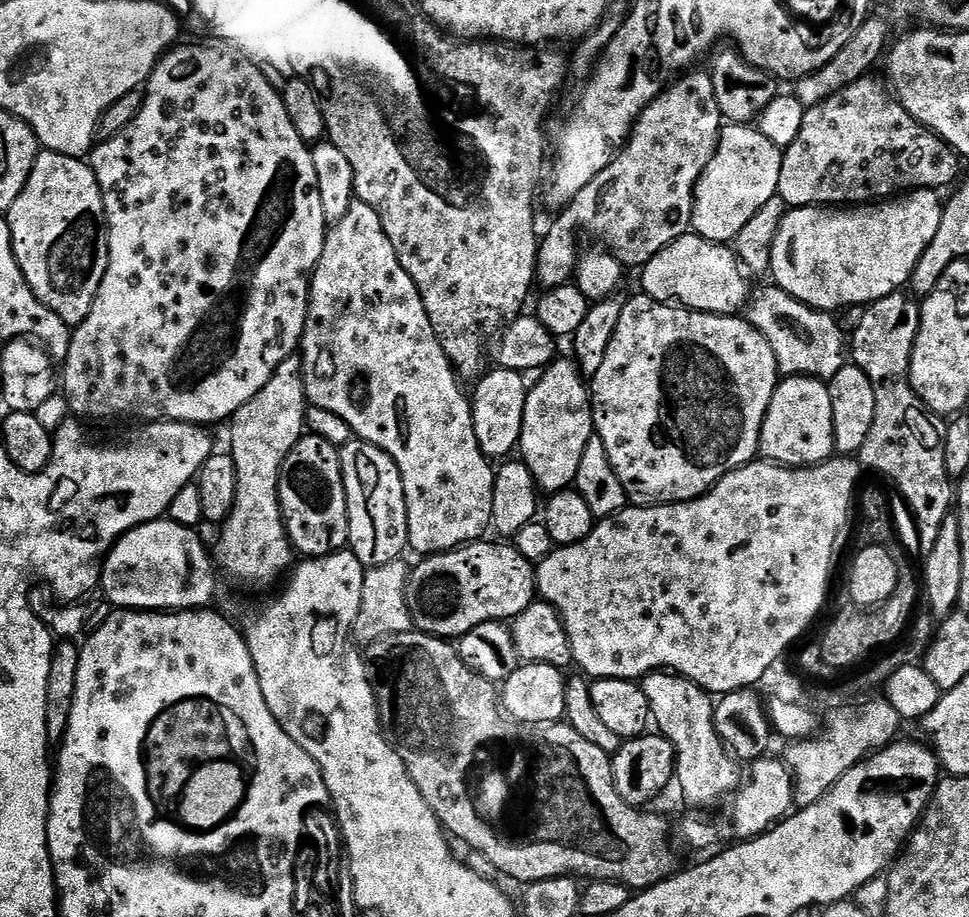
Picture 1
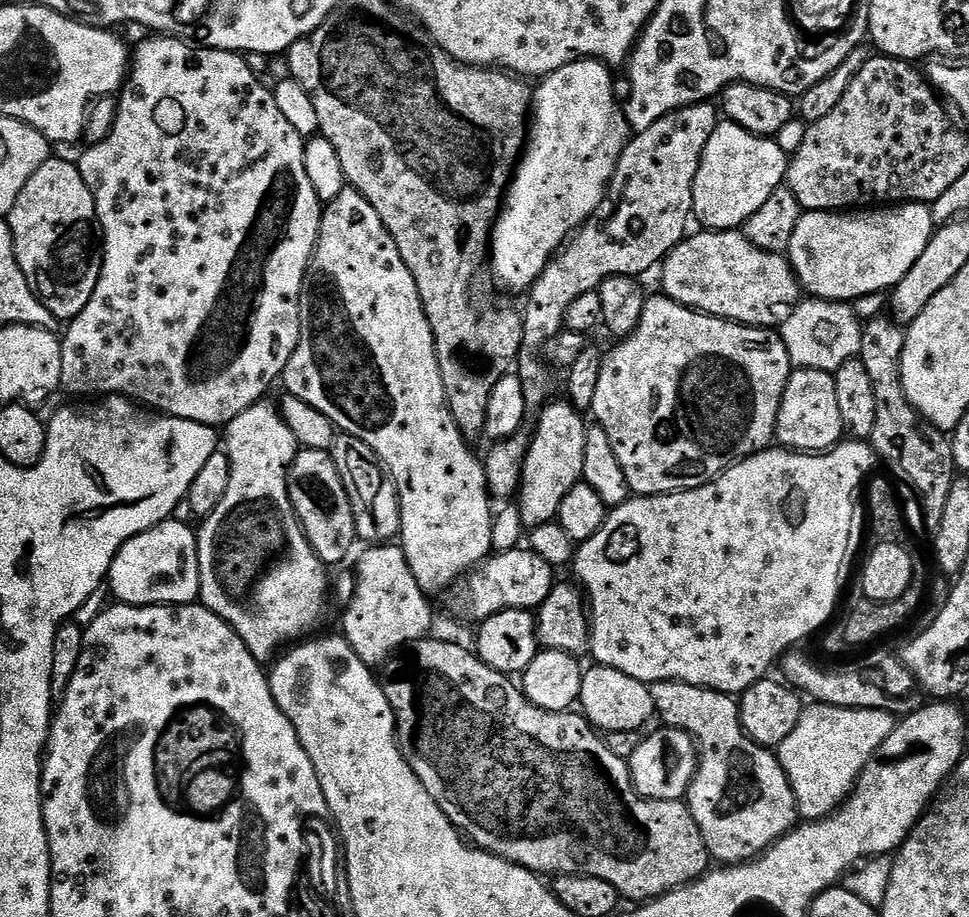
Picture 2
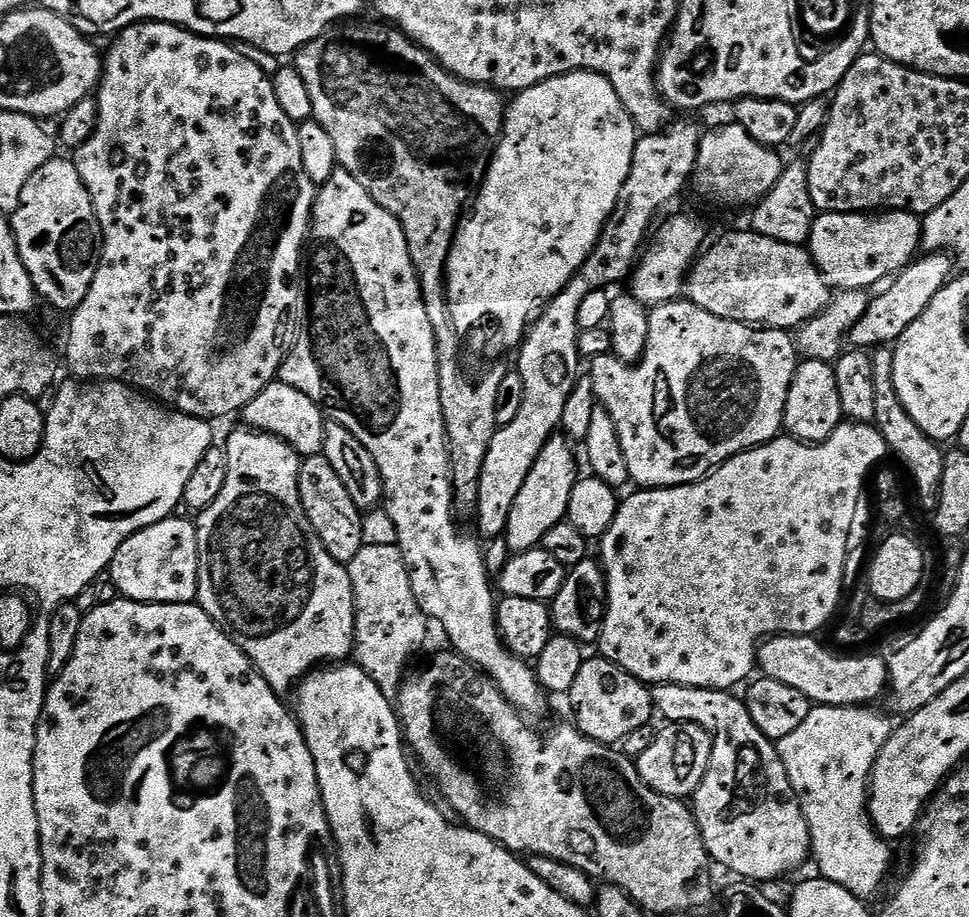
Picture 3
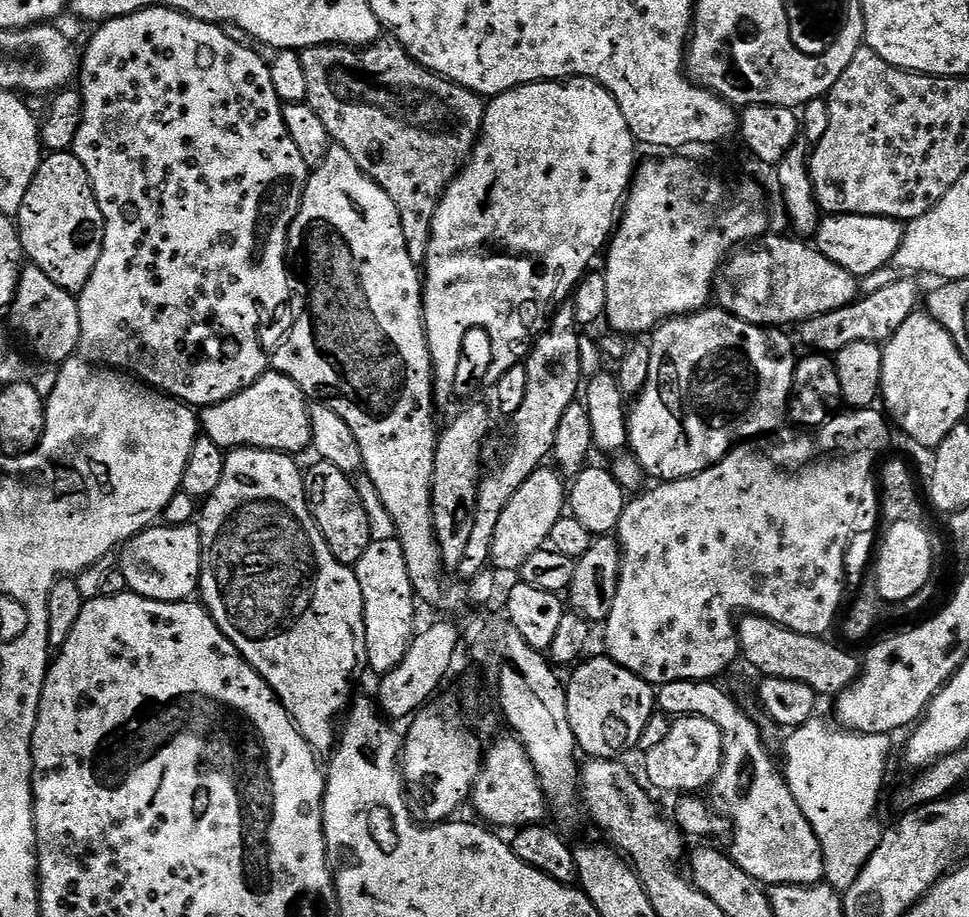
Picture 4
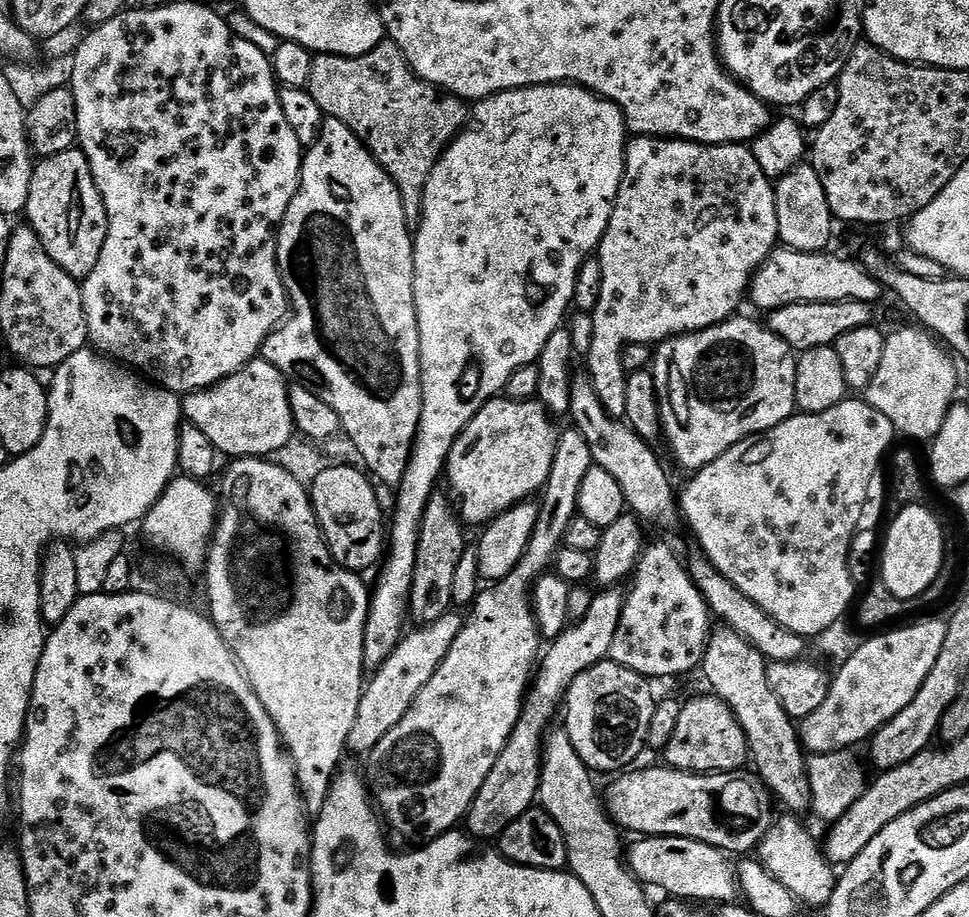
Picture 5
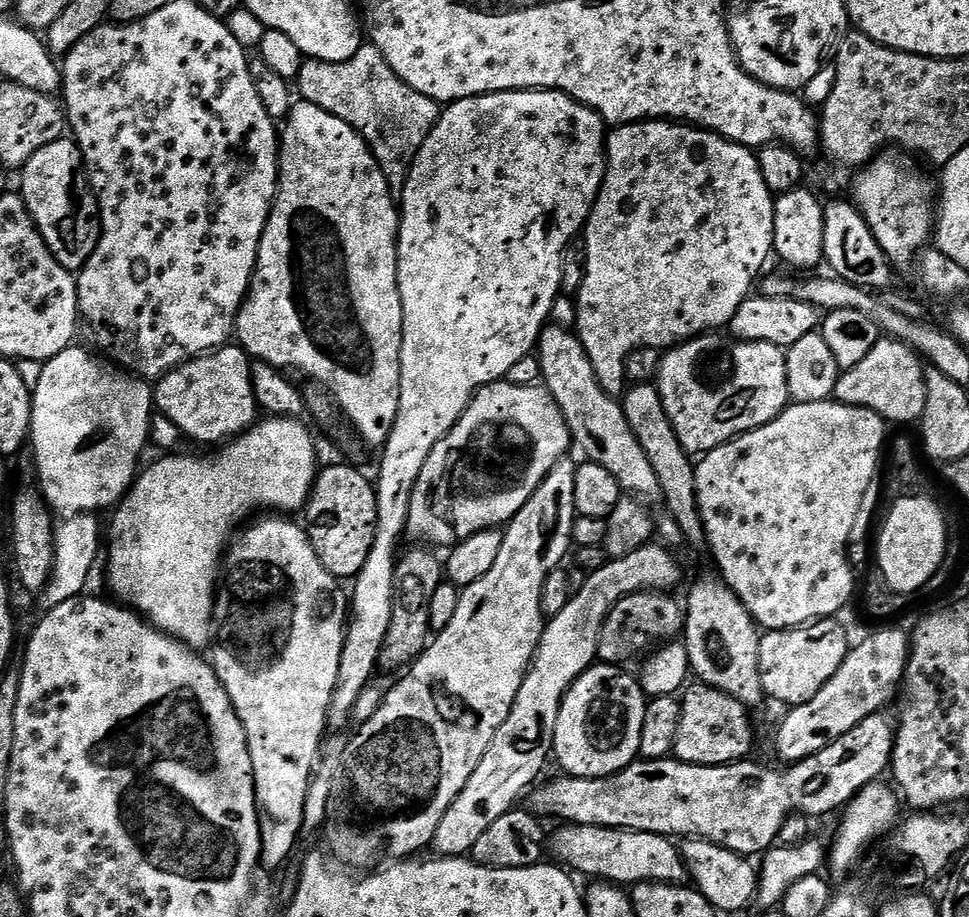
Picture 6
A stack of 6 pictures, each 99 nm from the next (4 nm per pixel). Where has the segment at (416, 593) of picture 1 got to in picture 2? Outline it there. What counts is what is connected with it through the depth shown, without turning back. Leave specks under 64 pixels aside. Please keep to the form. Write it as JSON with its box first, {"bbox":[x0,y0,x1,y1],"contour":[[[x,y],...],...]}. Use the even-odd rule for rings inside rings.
{"bbox":[452,547,554,622],"contour":[[[523,547],[509,552],[497,552],[482,564],[477,564],[467,577],[455,585],[452,595],[452,612],[464,620],[483,622],[502,610],[539,609],[550,594],[554,583],[554,570],[538,554]]]}

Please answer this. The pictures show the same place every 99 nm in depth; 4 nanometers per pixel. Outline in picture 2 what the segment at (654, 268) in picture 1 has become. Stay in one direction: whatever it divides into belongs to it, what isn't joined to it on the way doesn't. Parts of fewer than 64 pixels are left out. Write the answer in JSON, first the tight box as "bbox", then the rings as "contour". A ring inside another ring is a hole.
{"bbox":[662,229,802,328],"contour":[[[728,229],[725,232],[700,230],[700,233],[685,237],[684,240],[665,257],[662,267],[663,293],[677,304],[704,312],[708,316],[722,317],[737,324],[758,328],[772,328],[789,316],[792,308],[802,298],[799,280],[785,255],[760,250],[748,241],[743,231]]]}

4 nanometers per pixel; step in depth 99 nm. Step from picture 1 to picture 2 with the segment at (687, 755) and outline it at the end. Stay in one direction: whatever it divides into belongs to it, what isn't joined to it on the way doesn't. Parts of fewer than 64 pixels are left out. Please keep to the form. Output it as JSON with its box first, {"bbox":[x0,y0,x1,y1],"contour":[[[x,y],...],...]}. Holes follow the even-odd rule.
{"bbox":[651,680,801,866],"contour":[[[663,680],[660,684],[651,685],[652,697],[656,703],[656,716],[659,717],[667,727],[677,728],[683,732],[688,732],[693,740],[696,741],[698,749],[698,763],[696,765],[696,776],[692,779],[692,785],[688,787],[686,803],[692,811],[694,822],[698,822],[698,826],[702,830],[702,838],[708,847],[708,855],[713,861],[719,862],[724,866],[735,866],[743,864],[749,860],[756,859],[761,852],[767,852],[773,844],[777,844],[786,833],[797,827],[798,821],[801,819],[800,812],[796,808],[794,790],[791,789],[791,784],[788,781],[788,776],[780,765],[780,760],[777,753],[771,748],[763,748],[760,744],[755,744],[754,741],[745,734],[743,726],[740,725],[740,706],[739,703],[729,693],[715,692],[709,688],[699,688],[698,686],[690,686],[689,684],[678,684],[674,680]]]}

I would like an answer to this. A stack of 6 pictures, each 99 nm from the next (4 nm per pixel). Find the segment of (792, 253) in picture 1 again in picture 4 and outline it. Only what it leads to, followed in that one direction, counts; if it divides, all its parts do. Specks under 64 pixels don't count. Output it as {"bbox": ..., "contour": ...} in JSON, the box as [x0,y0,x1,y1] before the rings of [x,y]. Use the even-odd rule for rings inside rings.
{"bbox":[814,216,904,278],"contour":[[[828,216],[821,219],[820,229],[814,237],[814,247],[831,262],[836,262],[842,269],[861,278],[895,261],[904,229],[901,221],[885,216]]]}

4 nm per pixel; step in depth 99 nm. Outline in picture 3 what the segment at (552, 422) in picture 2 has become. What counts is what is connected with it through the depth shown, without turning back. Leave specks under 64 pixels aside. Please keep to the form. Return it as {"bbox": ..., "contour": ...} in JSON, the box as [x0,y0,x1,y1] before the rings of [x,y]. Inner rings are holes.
{"bbox":[502,434,578,553],"contour":[[[560,434],[542,446],[542,454],[538,454],[530,474],[526,474],[526,482],[522,482],[522,490],[510,510],[508,525],[502,537],[508,544],[509,553],[529,552],[539,546],[546,530],[558,526],[567,517],[570,490],[574,490],[578,479],[576,456],[571,447],[573,445]]]}

